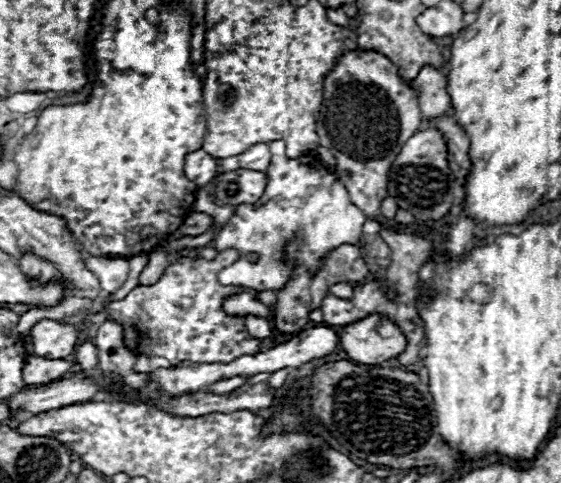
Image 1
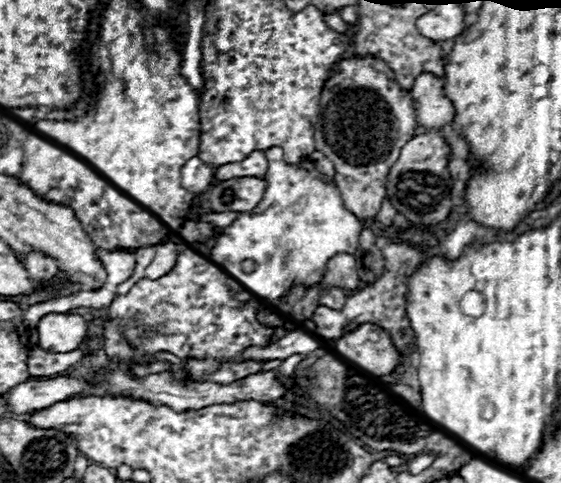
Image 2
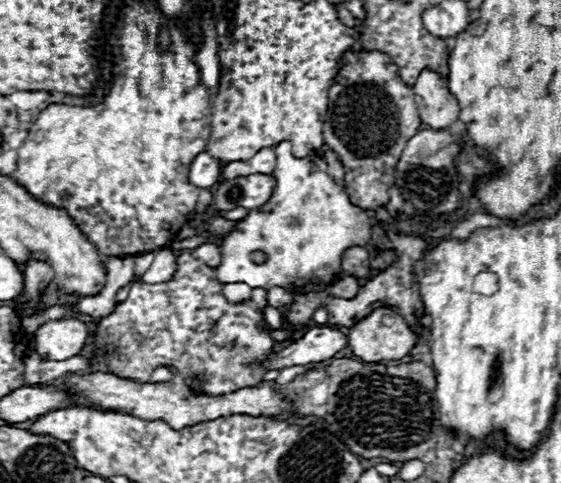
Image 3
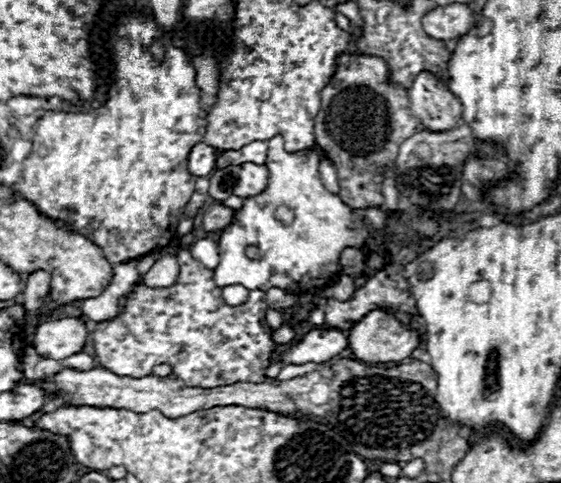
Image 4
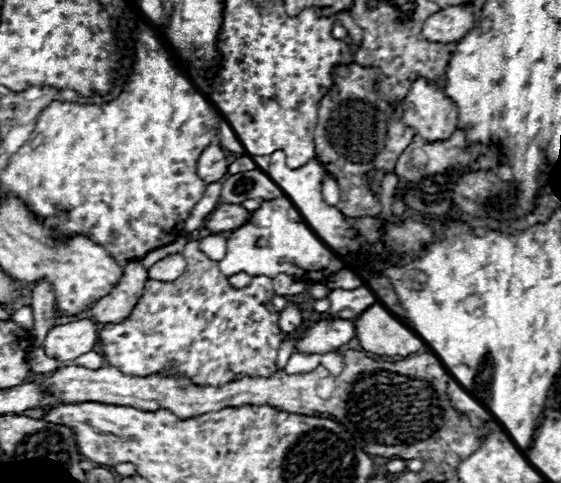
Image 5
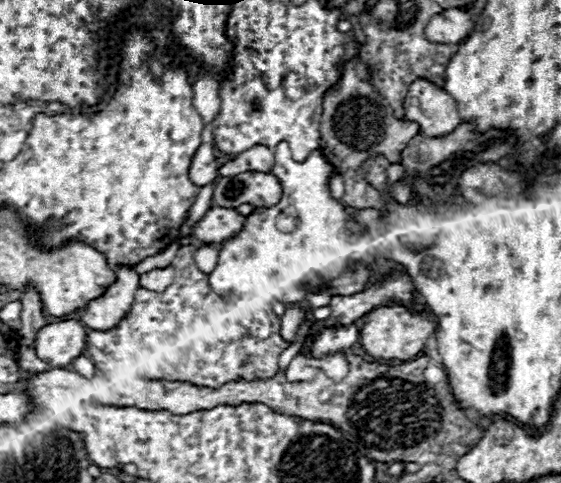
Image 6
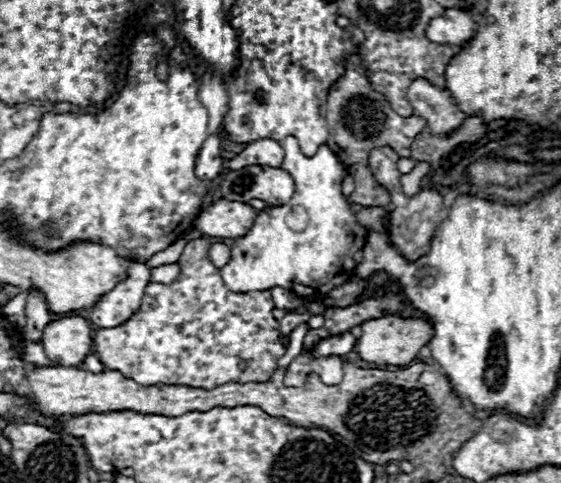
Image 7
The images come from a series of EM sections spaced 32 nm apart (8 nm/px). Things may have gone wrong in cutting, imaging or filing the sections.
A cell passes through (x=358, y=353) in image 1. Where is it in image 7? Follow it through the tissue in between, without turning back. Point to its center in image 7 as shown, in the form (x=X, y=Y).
(x=390, y=341)

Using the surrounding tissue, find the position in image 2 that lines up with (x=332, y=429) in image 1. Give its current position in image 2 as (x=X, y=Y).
(x=341, y=416)

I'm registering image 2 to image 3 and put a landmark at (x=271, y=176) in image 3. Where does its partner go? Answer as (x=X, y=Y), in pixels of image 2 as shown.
(x=265, y=179)

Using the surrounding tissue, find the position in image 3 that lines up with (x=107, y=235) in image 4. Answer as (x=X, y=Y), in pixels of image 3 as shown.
(x=104, y=230)

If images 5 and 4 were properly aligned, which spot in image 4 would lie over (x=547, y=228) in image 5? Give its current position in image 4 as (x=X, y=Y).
(x=556, y=217)

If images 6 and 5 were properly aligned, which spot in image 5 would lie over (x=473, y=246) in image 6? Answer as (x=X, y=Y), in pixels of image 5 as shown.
(x=459, y=261)

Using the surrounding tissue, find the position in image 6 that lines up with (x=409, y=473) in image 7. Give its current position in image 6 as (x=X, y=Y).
(x=412, y=473)

